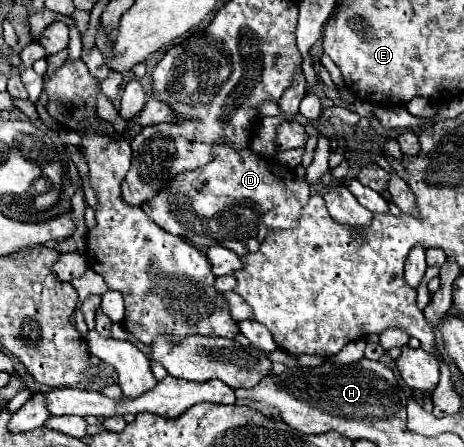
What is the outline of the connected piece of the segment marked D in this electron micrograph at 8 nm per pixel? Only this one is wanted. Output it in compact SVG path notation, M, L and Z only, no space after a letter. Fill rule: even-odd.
M229 146L217 148L217 158L201 170L185 172L177 182L147 202L143 212L169 234L181 236L195 246L225 246L239 256L257 252L271 230L295 228L301 208L309 200L309 186L297 180L291 170L263 160L249 148L235 152Z

